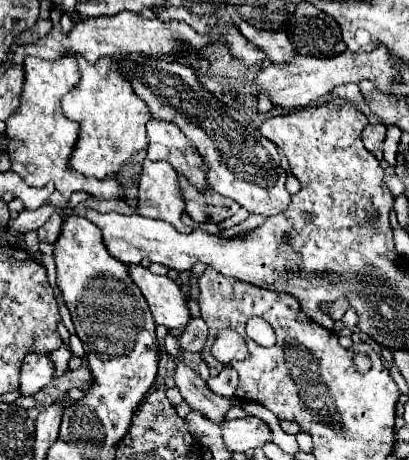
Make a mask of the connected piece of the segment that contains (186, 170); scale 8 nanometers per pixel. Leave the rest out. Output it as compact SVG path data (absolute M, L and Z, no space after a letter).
M151 118L147 124L147 136L149 136L149 148L147 148L149 160L169 162L199 190L205 190L209 186L205 180L207 166L175 124Z

